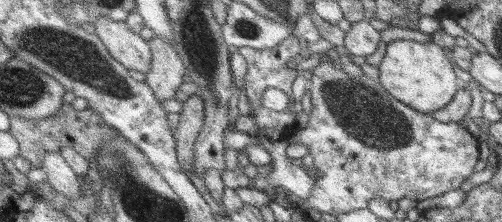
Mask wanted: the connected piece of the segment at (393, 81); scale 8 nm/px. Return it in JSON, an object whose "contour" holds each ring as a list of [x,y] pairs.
{"contour":[[[395,40],[387,46],[379,64],[379,85],[391,97],[422,113],[443,108],[459,90],[455,68],[441,46],[433,41]]]}

